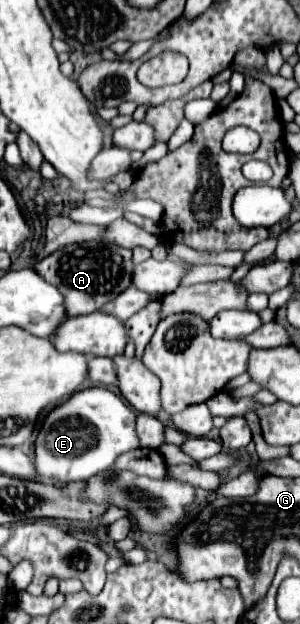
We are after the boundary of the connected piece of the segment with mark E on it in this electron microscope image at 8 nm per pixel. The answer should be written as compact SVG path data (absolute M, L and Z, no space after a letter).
M84 388L44 418L36 442L34 442L34 464L36 472L46 478L56 478L58 482L88 480L92 474L102 474L114 460L138 448L138 438L134 432L136 412L108 388Z

